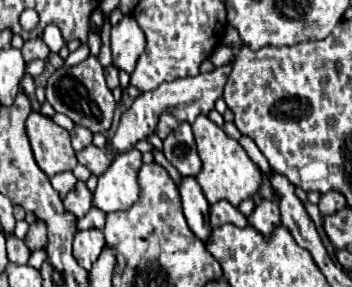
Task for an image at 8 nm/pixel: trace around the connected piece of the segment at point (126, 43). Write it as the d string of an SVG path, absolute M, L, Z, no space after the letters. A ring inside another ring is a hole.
M124 16L118 26L112 28L112 58L114 66L126 70L128 74L134 70L138 56L146 48L144 32L132 16Z

